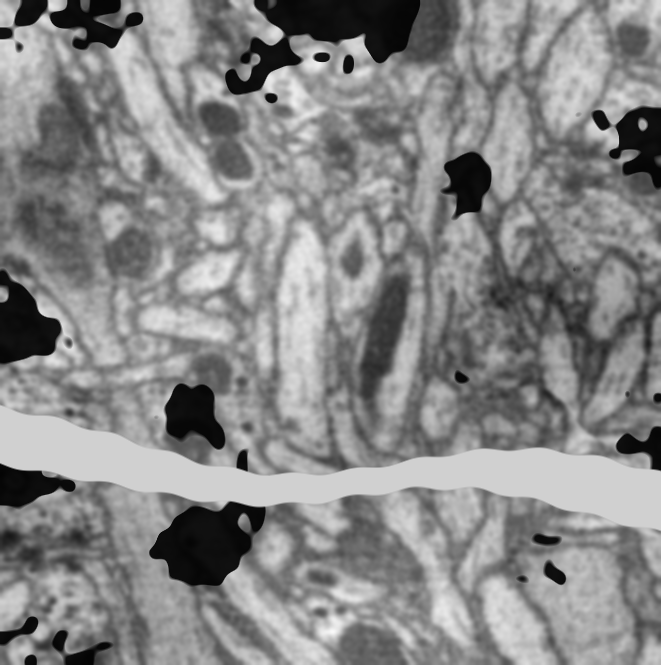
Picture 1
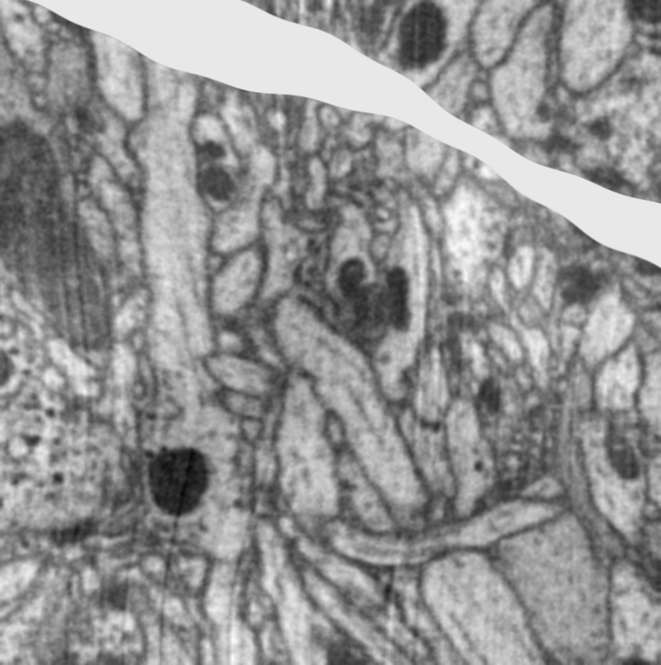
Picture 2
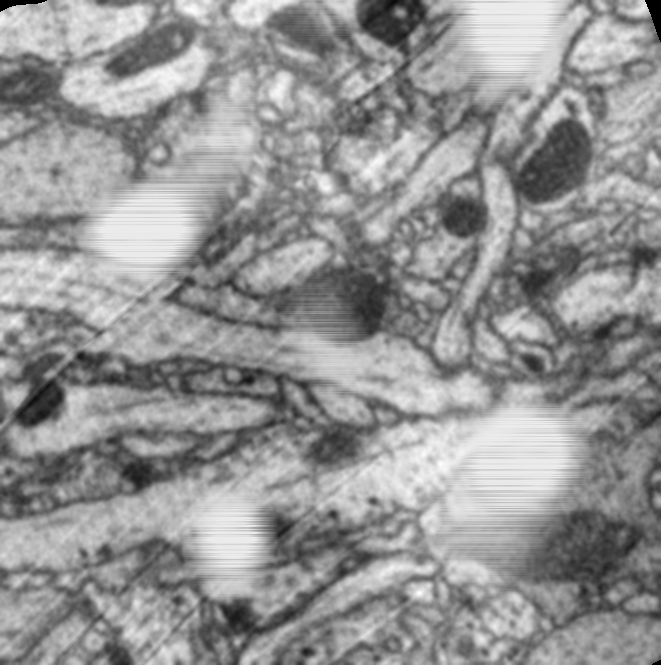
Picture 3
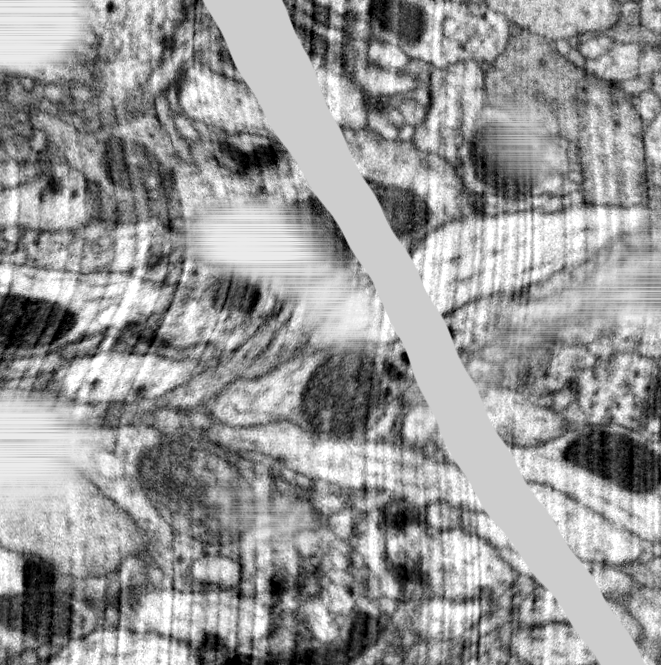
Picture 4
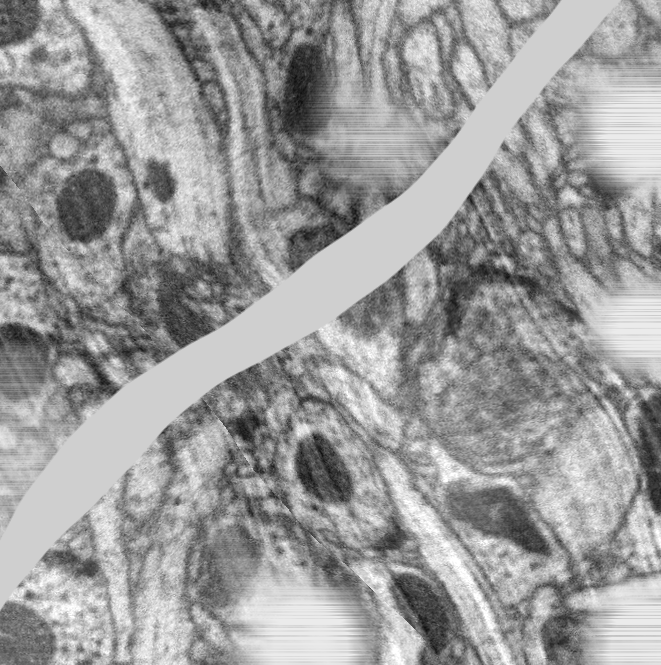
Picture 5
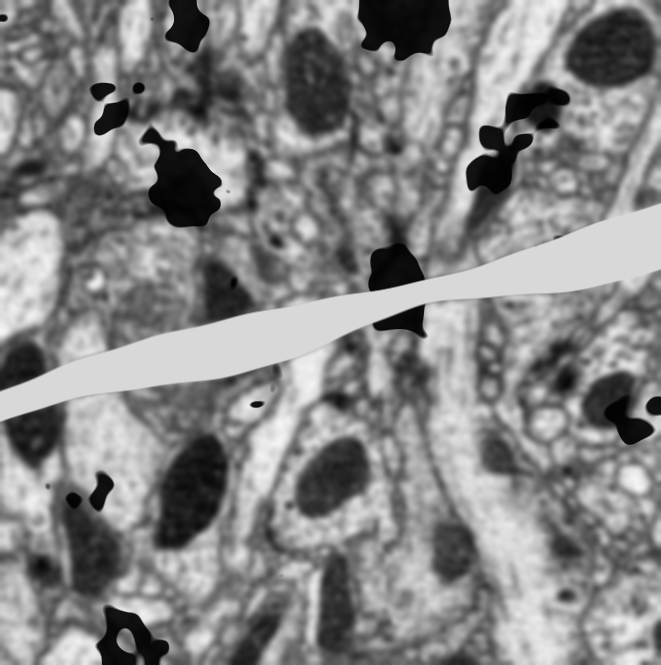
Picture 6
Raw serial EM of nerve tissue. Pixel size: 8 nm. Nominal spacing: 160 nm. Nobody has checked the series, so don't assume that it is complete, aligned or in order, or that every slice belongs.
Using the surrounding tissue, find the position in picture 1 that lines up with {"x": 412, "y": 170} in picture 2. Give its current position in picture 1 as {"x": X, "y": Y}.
{"x": 420, "y": 121}

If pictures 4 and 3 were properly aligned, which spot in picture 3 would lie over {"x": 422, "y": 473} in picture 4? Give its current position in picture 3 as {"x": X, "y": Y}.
{"x": 408, "y": 217}

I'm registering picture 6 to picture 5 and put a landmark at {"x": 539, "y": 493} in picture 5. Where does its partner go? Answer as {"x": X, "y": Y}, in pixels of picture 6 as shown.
{"x": 149, "y": 484}

